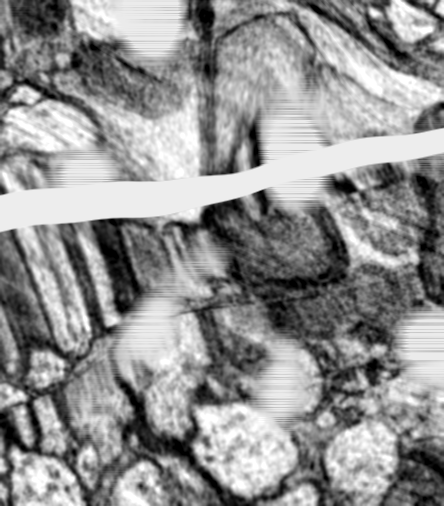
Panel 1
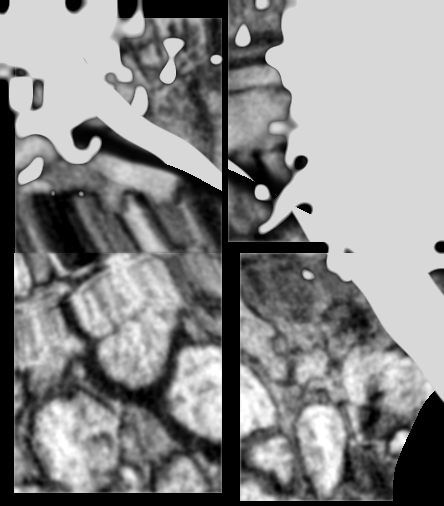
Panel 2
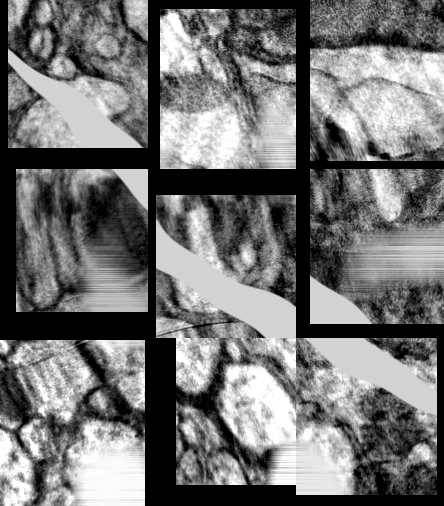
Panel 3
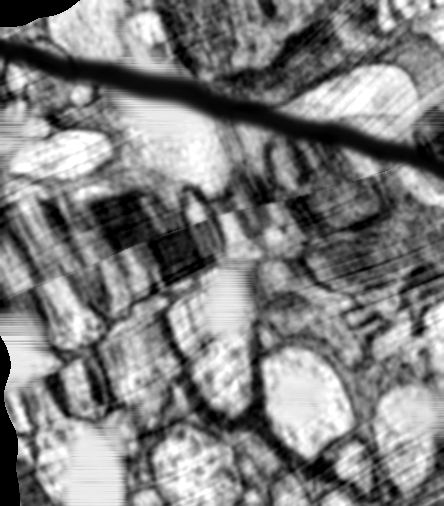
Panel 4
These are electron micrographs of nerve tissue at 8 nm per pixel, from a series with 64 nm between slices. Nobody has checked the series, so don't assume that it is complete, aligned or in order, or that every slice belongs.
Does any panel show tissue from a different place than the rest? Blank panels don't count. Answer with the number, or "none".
none

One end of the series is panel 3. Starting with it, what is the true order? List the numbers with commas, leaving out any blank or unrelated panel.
3, 4, 2, 1

